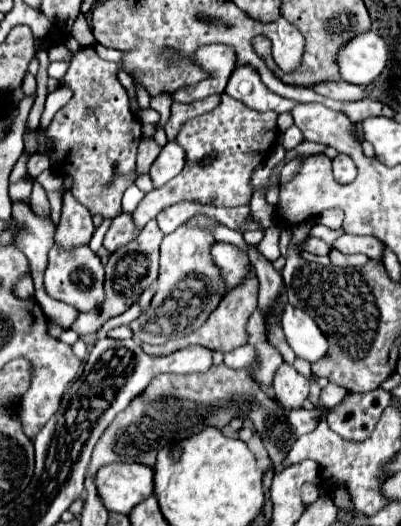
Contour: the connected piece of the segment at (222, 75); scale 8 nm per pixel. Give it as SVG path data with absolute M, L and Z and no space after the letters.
M224 43L204 45L204 47L196 49L196 53L192 55L192 61L196 61L200 65L200 69L204 73L208 73L208 79L196 83L196 85L176 89L172 93L174 101L192 103L198 99L206 99L212 93L222 93L226 87L226 81L234 69L236 51L232 51L232 47L228 47Z

